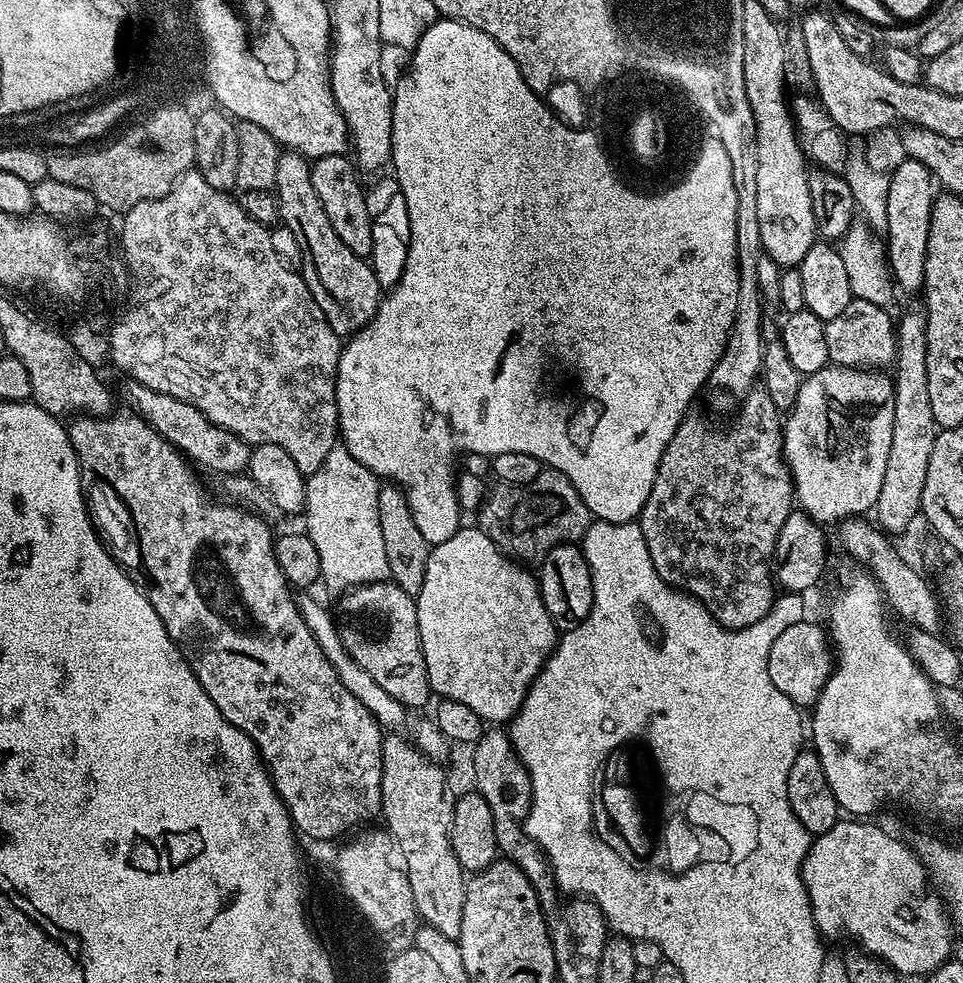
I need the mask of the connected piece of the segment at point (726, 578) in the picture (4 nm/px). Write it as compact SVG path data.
M757 386L748 393L748 397L738 409L736 418L737 420L729 428L719 428L718 425L711 424L704 416L689 414L684 417L684 421L678 426L678 430L674 434L674 438L670 438L670 446L666 446L666 450L662 454L662 462L658 466L658 474L654 478L654 486L650 490L650 498L646 498L644 509L638 517L640 529L646 538L646 550L650 550L650 558L654 562L654 570L658 570L661 578L671 584L673 588L686 592L694 599L699 600L704 605L705 610L723 628L754 626L754 622L761 620L771 610L778 592L774 587L774 568L770 561L773 559L776 550L778 534L782 530L782 522L786 522L788 515L794 511L792 472L788 468L788 463L784 460L782 412L771 401L771 396L765 387Z

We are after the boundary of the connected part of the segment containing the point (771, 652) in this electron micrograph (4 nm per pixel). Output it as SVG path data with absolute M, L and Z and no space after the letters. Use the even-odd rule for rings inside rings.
M805 618L802 622L794 622L787 630L782 630L778 638L768 647L768 669L770 682L790 698L796 707L808 710L815 705L822 694L826 682L830 678L834 667L834 649L830 637L823 627L811 624L811 619Z

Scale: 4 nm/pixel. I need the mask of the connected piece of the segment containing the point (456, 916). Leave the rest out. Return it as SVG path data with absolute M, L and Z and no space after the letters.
M400 734L385 735L382 740L382 820L406 858L406 874L419 919L446 938L459 941L466 873L454 858L450 842L454 792L448 789L440 769L443 767L437 761L420 751L407 735L396 735Z

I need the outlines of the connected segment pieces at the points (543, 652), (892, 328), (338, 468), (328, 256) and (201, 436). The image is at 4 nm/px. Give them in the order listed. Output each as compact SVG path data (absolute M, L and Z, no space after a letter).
M464 526L429 551L426 582L414 598L429 689L437 697L470 706L485 722L511 721L558 639L558 629L540 597L537 577L524 568L505 556L479 526Z
M852 299L850 306L838 314L838 318L826 323L826 346L830 350L829 361L841 368L867 368L869 370L884 370L896 359L896 324L893 313L887 308L879 308L872 302Z
M337 442L330 450L330 454L326 454L326 462L322 462L322 466L318 466L318 470L314 470L314 474L307 477L304 485L306 498L304 499L304 511L302 513L303 519L308 519L306 535L310 538L310 542L314 542L314 547L318 550L320 580L330 591L336 592L335 594L343 594L355 588L357 584L383 584L390 577L390 566L386 562L386 545L382 543L382 526L378 526L378 494L381 487L382 484L378 477L366 466L362 466L362 462L358 462L358 458L354 458L354 454L350 454L342 442Z
M291 150L281 151L278 158L278 174L274 189L276 203L279 205L279 219L288 227L294 243L300 247L308 269L302 275L314 302L322 310L330 330L341 338L353 336L366 327L376 317L382 299L382 289L374 270L363 256L354 254L330 226L322 202L318 202L318 190L314 190L312 170L309 161Z
M131 378L123 382L124 396L128 399L127 407L142 417L162 439L173 444L197 469L217 472L220 478L248 472L252 448L245 440L238 438L238 434L222 430L222 426L210 422L210 418L206 418L198 406L190 406L190 402L182 402L170 394L150 390L150 386L142 386L142 382Z

